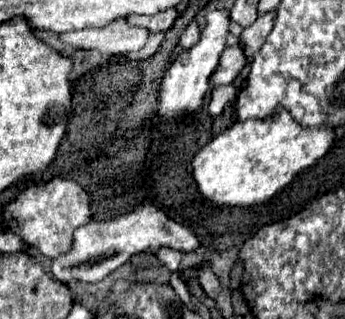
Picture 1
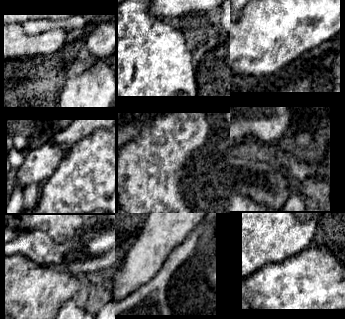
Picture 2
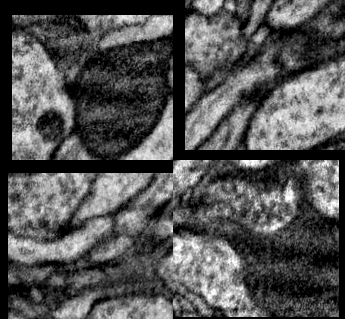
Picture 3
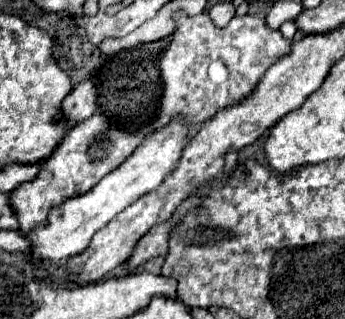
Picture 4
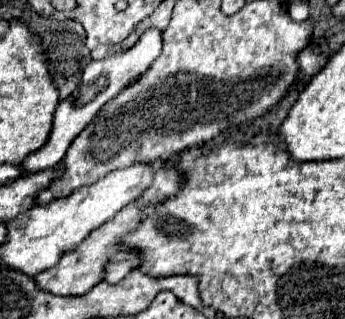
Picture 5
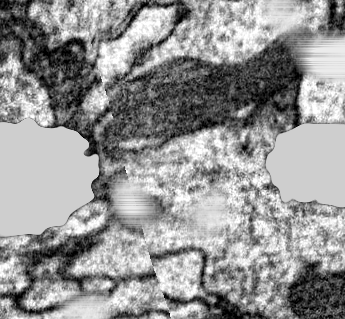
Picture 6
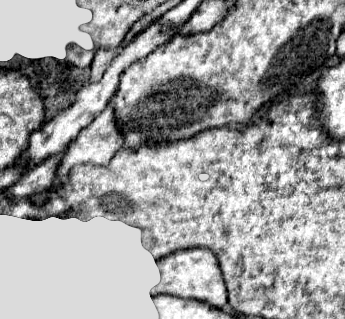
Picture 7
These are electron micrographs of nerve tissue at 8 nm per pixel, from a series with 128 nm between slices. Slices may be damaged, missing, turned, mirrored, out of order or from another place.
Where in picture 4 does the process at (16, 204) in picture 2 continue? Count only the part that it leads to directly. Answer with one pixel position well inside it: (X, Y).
(283, 12)

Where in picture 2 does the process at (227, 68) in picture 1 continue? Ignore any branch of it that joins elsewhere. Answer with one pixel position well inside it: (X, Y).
(41, 163)

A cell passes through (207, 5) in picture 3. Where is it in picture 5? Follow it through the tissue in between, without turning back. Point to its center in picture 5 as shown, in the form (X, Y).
(233, 1)

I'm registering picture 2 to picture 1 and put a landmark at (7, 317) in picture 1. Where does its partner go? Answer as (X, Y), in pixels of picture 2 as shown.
(14, 309)

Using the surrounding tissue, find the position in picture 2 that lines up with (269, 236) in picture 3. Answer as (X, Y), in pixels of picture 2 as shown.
(183, 147)

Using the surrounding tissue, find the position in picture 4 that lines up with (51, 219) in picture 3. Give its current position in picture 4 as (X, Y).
(64, 215)

